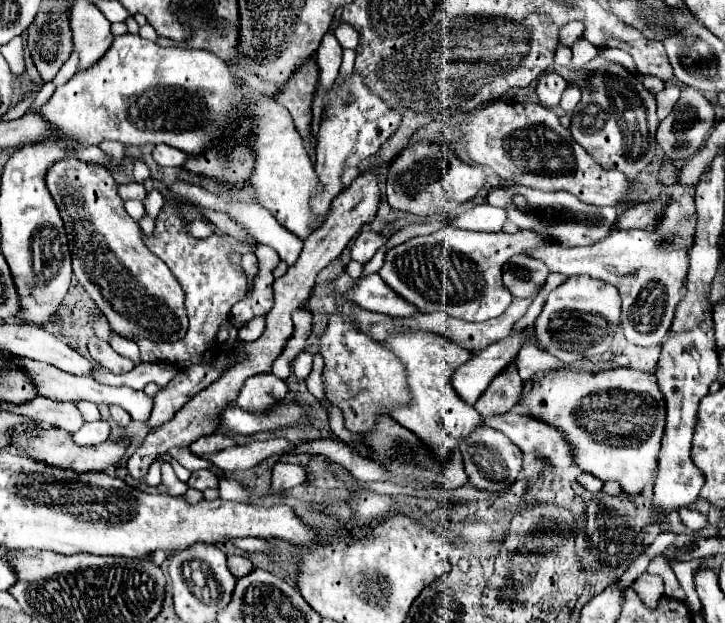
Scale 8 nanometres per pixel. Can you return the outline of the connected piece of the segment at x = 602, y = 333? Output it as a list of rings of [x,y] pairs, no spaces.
[[[578,275],[564,281],[556,287],[534,323],[536,341],[538,345],[560,359],[562,363],[570,365],[578,359],[590,359],[596,355],[604,355],[610,349],[610,339],[620,319],[620,303],[618,291],[610,283]]]

